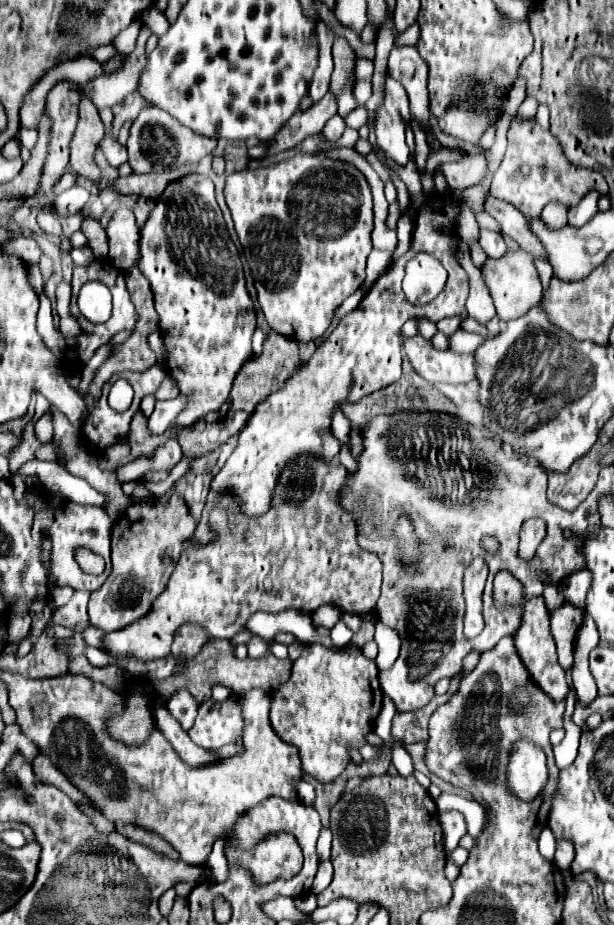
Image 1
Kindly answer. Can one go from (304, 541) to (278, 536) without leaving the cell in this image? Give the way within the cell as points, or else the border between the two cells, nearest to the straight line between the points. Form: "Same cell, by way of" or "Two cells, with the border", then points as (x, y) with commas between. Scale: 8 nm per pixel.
Same cell, by way of (296, 527), (285, 526)

